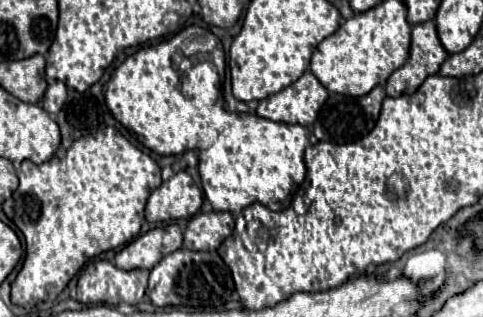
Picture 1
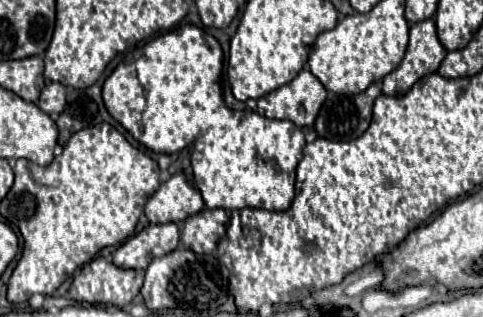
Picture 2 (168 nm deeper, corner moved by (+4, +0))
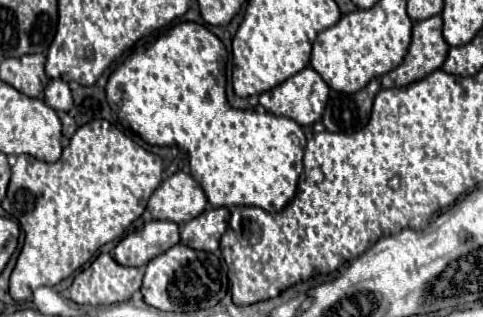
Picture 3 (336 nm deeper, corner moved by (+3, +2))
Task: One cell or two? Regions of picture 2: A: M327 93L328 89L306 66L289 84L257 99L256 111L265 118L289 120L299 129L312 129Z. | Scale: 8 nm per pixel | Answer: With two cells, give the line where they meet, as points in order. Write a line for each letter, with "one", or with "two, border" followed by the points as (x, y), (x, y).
A: one

